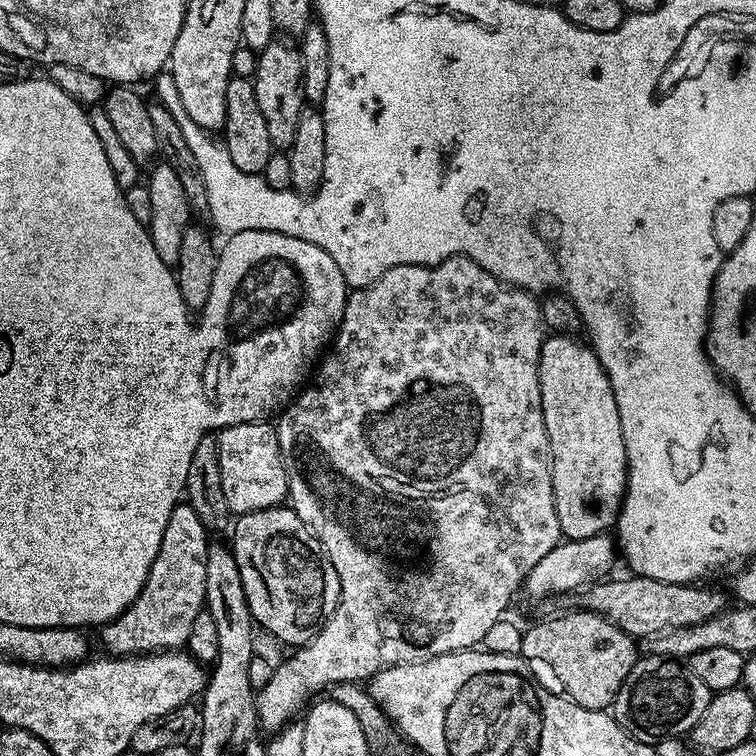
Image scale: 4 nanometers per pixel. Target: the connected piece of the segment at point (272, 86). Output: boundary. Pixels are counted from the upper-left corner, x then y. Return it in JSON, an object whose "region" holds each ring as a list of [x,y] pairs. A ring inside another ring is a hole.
{"region":[[[273,38],[255,59],[256,76],[253,75],[251,81],[254,98],[258,98],[258,110],[262,110],[262,118],[266,118],[266,131],[270,134],[273,149],[287,150],[294,142],[298,118],[306,107],[300,49],[291,39]]]}

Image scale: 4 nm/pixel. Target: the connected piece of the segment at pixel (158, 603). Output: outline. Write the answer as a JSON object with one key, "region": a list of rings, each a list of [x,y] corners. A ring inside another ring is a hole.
{"region":[[[181,502],[170,514],[150,574],[134,602],[123,614],[99,629],[105,653],[116,658],[147,654],[157,650],[180,650],[190,638],[194,618],[205,611],[206,554],[210,533],[194,510]]]}

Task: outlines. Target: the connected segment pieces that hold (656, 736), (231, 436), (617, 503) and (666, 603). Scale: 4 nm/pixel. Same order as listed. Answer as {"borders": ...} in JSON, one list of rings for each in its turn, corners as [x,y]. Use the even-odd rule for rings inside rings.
{"borders":[[[[653,654],[641,655],[626,674],[626,682],[612,703],[611,715],[636,740],[654,744],[658,740],[680,738],[691,733],[699,722],[706,706],[712,701],[713,693],[679,659]]],[[[271,423],[230,424],[226,428],[219,429],[216,449],[218,466],[222,470],[222,494],[226,494],[229,513],[257,512],[263,508],[283,505],[288,500],[288,468],[284,464],[285,453],[280,450],[276,430]]],[[[548,334],[544,337],[540,348],[540,393],[560,531],[567,539],[576,540],[607,533],[615,525],[624,502],[624,489],[628,487],[630,465],[608,375],[587,343],[579,344],[568,336],[571,335]]],[[[628,574],[625,580],[612,580],[605,578],[597,583],[589,584],[579,593],[579,607],[586,612],[596,612],[600,616],[606,617],[612,624],[616,624],[623,632],[627,632],[633,638],[648,636],[655,638],[661,633],[667,633],[671,629],[688,626],[698,626],[698,622],[706,622],[714,618],[719,612],[725,611],[724,596],[716,588],[696,588],[695,583],[691,584],[667,584],[654,578]]]]}

